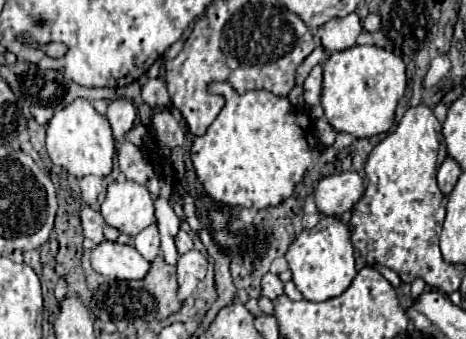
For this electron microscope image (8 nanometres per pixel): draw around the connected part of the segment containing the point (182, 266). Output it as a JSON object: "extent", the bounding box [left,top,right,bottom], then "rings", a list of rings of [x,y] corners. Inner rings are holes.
{"extent":[176,250,208,282],"rings":[[[190,250],[190,252],[182,254],[178,258],[178,264],[176,264],[176,268],[178,268],[178,282],[182,282],[188,274],[196,276],[198,280],[202,280],[206,276],[206,264],[208,264],[206,258],[198,250]]]}

